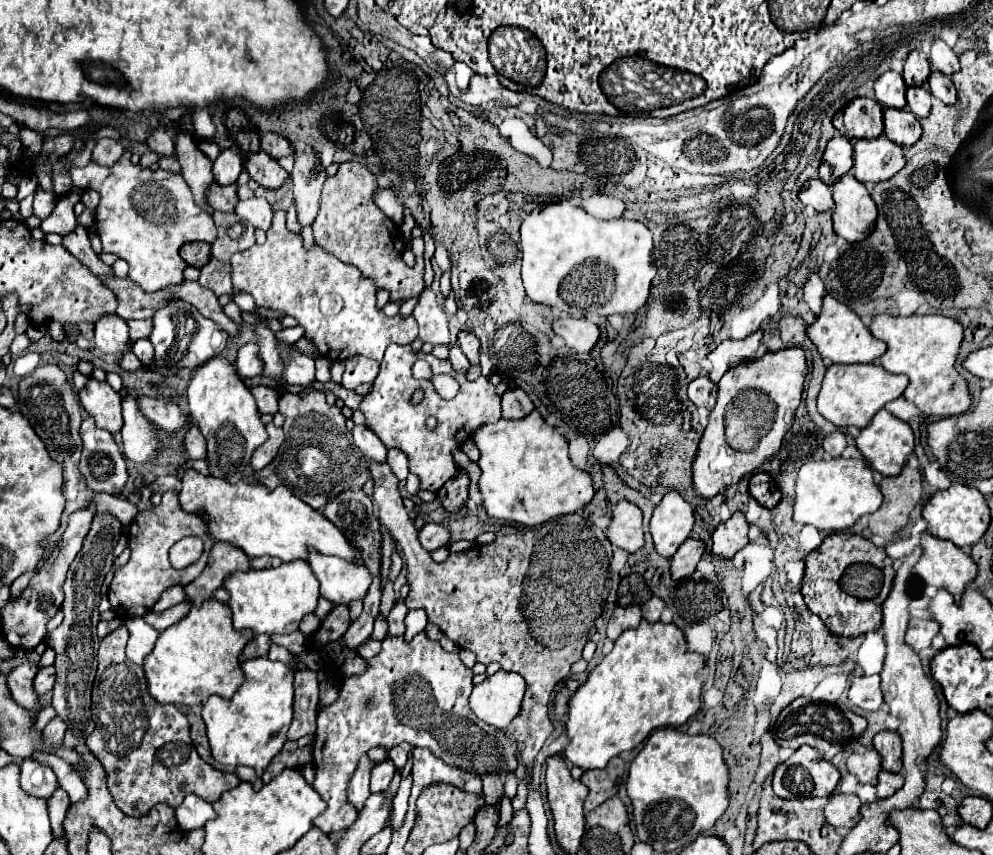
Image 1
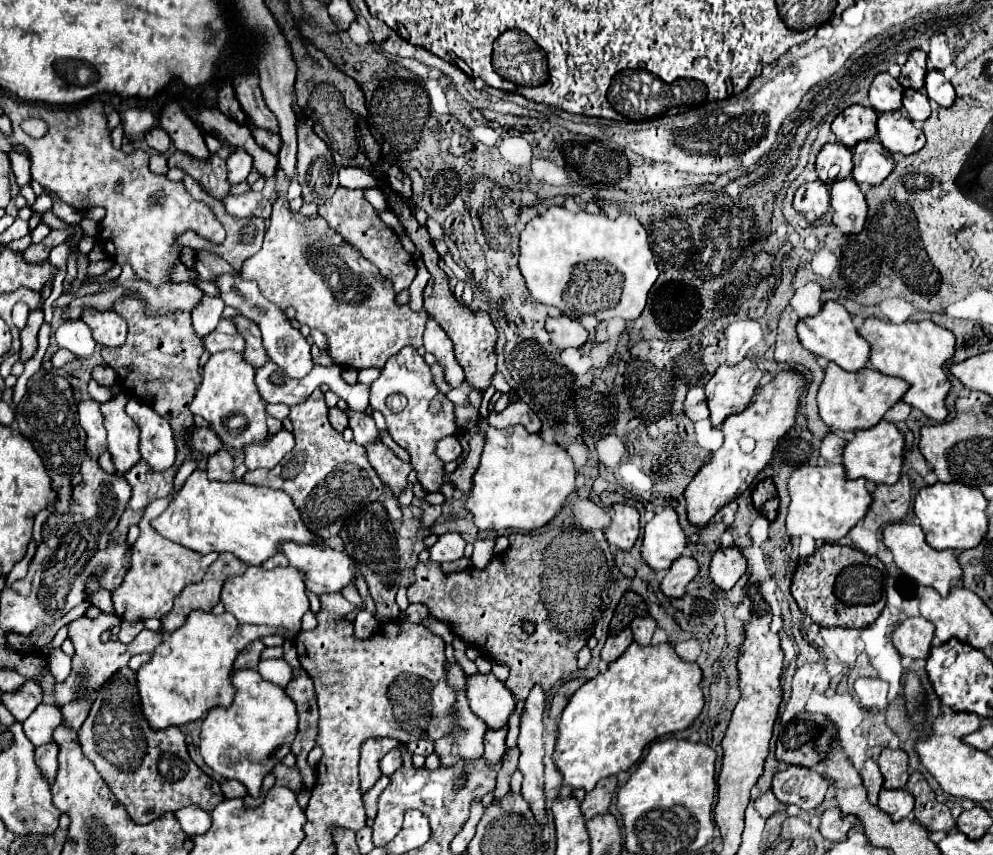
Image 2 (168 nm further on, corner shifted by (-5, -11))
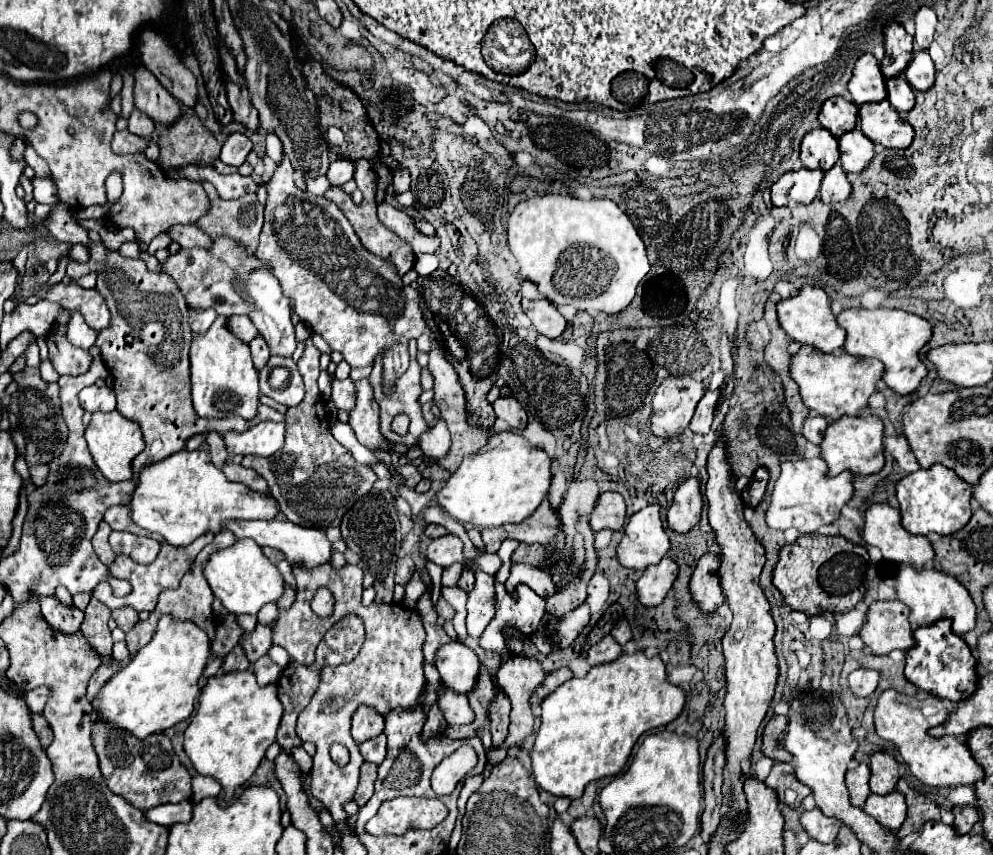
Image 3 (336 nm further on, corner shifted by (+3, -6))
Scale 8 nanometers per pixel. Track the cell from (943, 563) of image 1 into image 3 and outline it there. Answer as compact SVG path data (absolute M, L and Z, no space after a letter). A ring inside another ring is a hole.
M872 504L866 510L866 522L864 522L862 536L870 546L880 548L884 558L890 562L906 564L916 570L924 570L924 566L934 560L934 548L932 548L930 540L926 536L908 534L908 530L904 530L904 526L900 524L900 512L888 504Z

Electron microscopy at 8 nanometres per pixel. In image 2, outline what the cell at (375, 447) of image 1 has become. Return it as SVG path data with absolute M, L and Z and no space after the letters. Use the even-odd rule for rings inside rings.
M348 407L346 409L346 415L350 419L350 429L354 431L354 443L366 445L366 443L370 443L370 441L376 439L376 435L378 435L376 423L374 423L374 419L366 411L358 413L358 411L352 411Z

